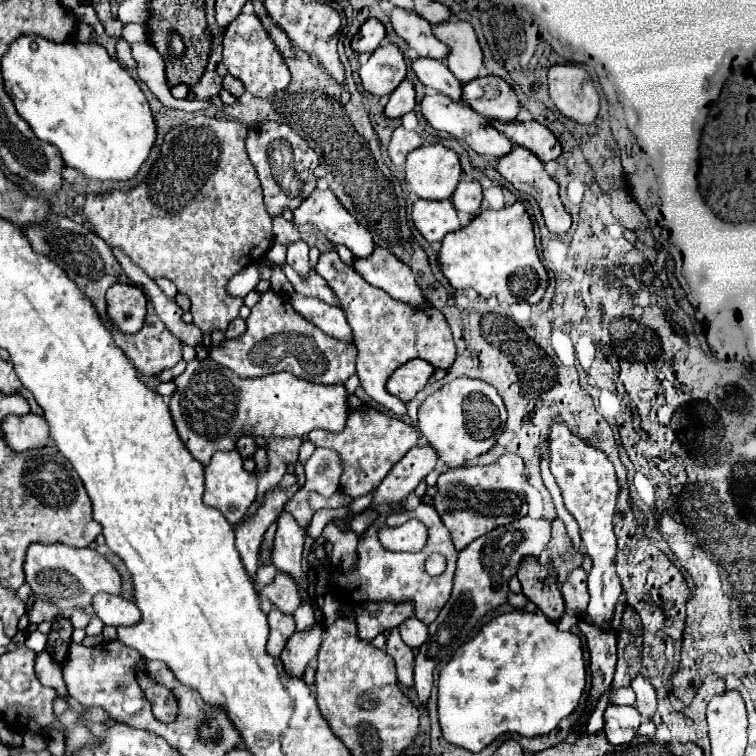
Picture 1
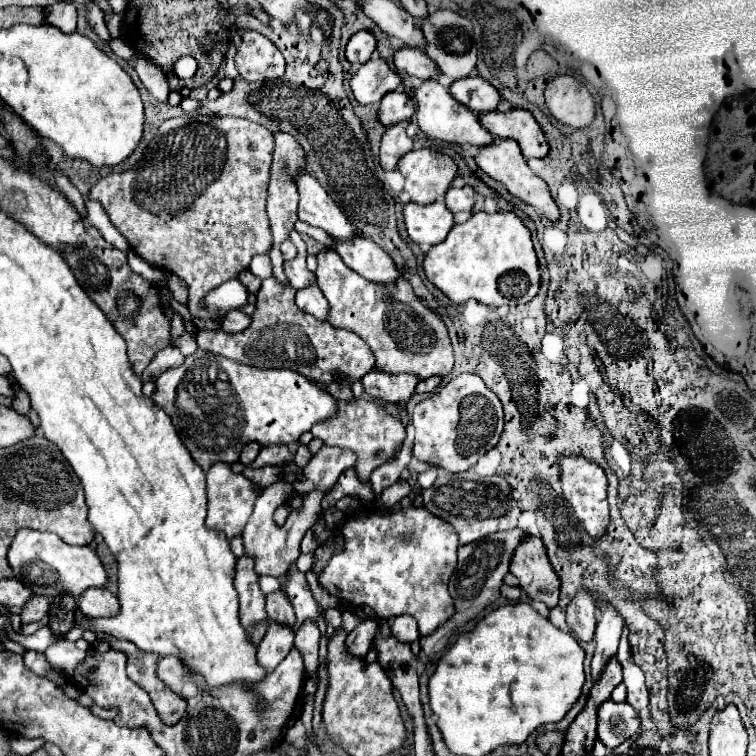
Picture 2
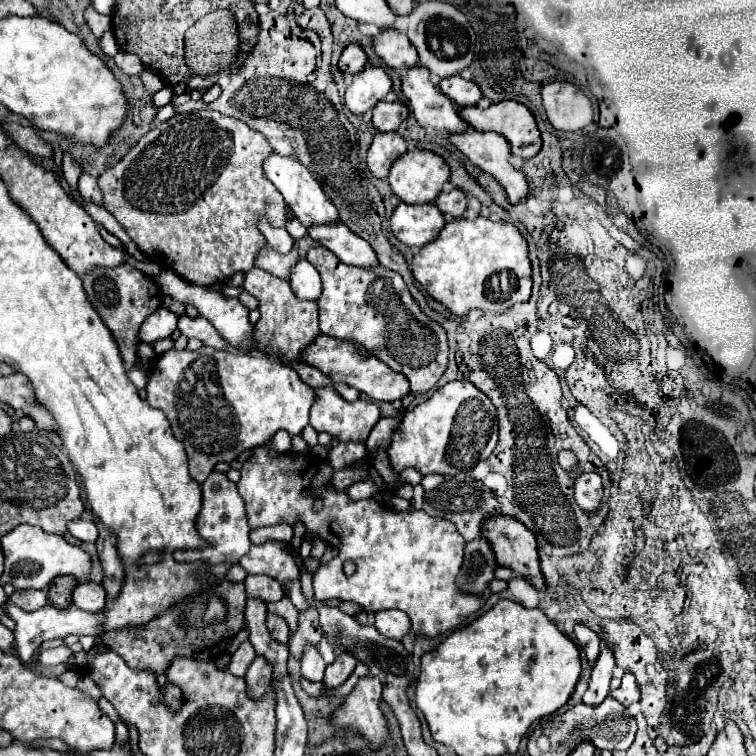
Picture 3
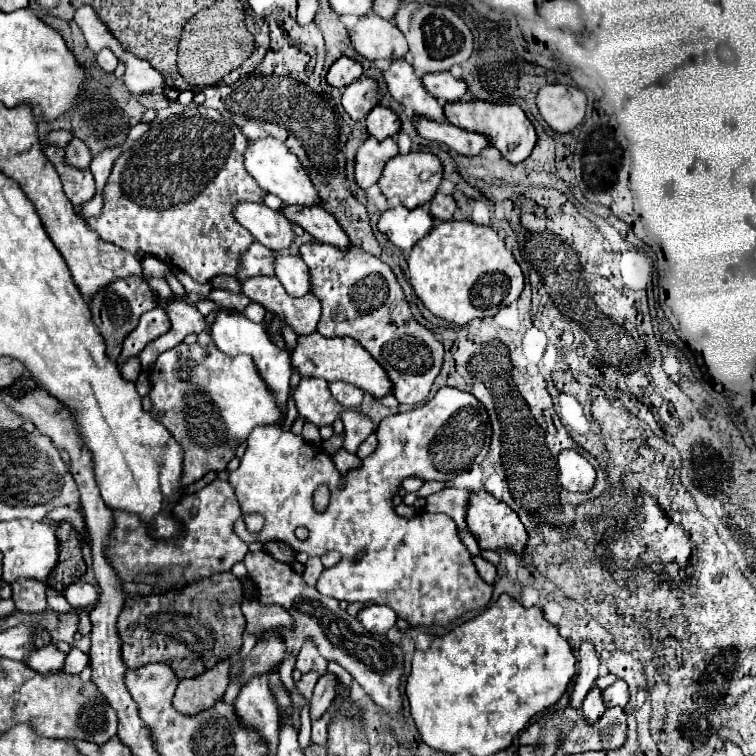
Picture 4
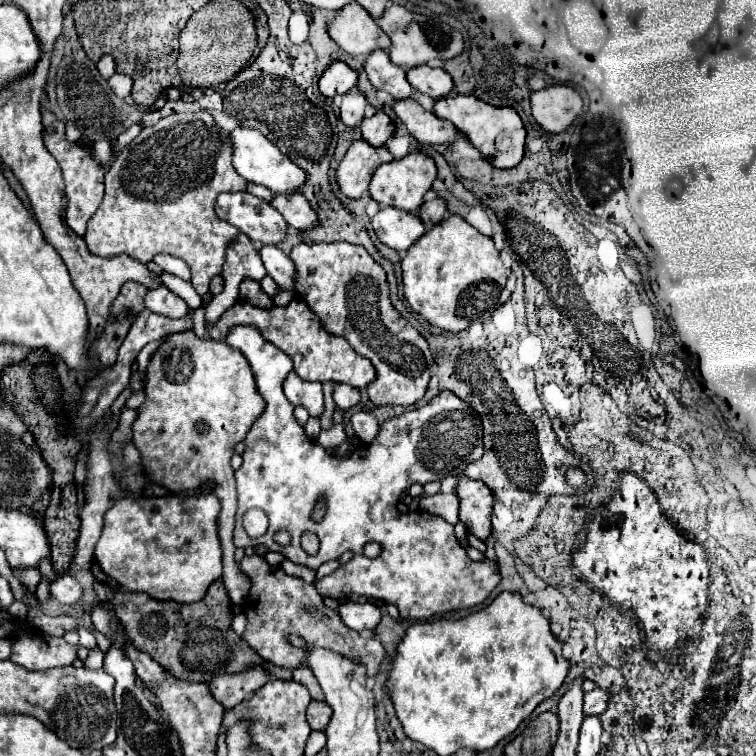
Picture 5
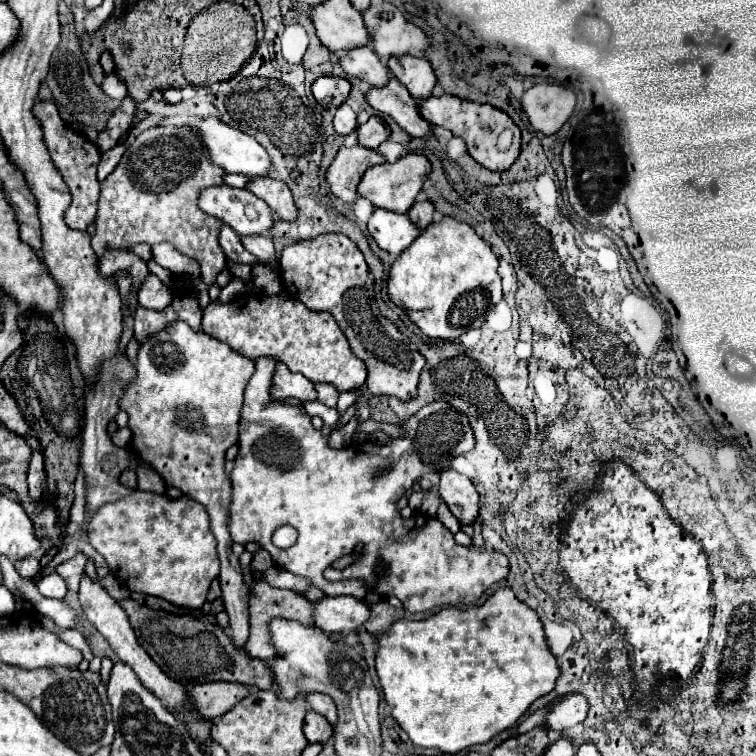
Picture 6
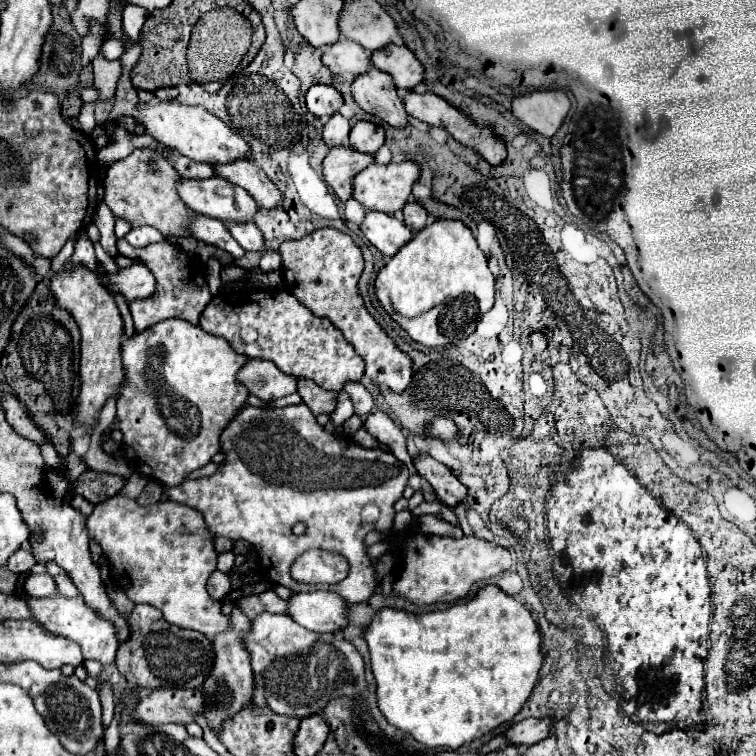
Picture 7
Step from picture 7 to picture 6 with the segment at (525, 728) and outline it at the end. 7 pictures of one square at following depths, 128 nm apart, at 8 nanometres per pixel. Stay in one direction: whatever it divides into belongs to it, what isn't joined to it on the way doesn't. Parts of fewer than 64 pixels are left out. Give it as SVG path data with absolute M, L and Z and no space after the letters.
M580 694L564 696L552 706L544 718L544 728L550 732L564 732L586 718L588 702Z

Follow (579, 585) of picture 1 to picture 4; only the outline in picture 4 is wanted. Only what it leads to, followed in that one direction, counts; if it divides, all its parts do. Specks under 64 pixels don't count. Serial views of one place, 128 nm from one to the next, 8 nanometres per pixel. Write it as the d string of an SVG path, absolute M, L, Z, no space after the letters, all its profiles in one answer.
M584 642L580 646L580 656L578 656L578 678L574 684L574 690L570 694L570 706L580 708L588 690L594 686L594 680L598 678L598 656L596 650L590 642Z

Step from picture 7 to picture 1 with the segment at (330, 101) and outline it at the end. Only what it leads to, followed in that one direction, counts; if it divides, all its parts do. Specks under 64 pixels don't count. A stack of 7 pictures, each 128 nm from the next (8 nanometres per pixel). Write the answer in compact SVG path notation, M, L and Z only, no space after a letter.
M370 18L370 20L366 20L362 24L362 28L358 30L358 34L352 38L350 48L354 52L358 52L358 54L364 54L364 52L370 54L370 52L374 52L380 46L380 42L384 40L384 36L386 36L384 26L376 18Z

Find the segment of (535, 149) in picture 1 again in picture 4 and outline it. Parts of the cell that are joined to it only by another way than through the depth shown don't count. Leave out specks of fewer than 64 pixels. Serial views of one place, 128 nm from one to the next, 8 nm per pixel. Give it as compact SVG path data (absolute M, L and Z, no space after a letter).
M470 100L470 102L446 102L444 104L444 116L450 120L450 124L460 126L470 132L484 134L490 142L490 146L498 148L500 154L510 162L518 164L530 156L536 144L536 132L534 126L528 122L526 114L516 104L490 104L482 100Z

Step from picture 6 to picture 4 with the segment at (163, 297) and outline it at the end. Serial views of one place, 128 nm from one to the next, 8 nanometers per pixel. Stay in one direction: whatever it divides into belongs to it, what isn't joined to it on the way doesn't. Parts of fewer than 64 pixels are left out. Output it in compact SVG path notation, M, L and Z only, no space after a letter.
M160 298L158 306L168 314L168 318L172 322L172 328L164 336L146 344L146 348L138 354L142 370L148 370L162 352L180 344L188 334L192 334L192 332L198 334L204 328L208 328L208 324L204 324L204 316L190 304L184 304L184 302L178 302L178 300L168 302L168 300Z

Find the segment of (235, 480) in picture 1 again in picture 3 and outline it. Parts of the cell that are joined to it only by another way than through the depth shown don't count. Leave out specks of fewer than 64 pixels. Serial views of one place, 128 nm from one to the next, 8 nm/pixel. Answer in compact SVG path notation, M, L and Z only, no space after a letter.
M212 472L206 478L206 482L202 482L202 510L196 516L196 530L208 546L200 552L176 550L174 560L178 560L178 562L204 562L204 564L220 564L220 562L234 564L244 554L248 554L252 544L250 544L250 538L248 538L250 528L248 528L244 502L240 500L236 484L230 482L226 478L226 474Z

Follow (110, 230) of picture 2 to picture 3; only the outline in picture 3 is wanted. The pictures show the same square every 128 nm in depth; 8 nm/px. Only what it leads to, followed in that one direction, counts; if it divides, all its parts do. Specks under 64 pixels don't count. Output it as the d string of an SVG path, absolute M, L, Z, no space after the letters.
M84 172L84 174L80 176L80 180L78 180L78 192L80 192L80 196L82 196L84 200L92 200L92 202L96 202L96 204L102 206L102 192L100 192L100 188L98 188L98 182L96 182L96 178L90 176L88 172Z

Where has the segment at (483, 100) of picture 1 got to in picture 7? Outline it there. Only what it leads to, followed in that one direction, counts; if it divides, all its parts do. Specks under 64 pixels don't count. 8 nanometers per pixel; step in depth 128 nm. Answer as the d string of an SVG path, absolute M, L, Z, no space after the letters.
M388 44L380 50L374 50L370 62L374 68L390 74L398 90L412 90L412 86L420 84L424 78L422 64L406 46Z

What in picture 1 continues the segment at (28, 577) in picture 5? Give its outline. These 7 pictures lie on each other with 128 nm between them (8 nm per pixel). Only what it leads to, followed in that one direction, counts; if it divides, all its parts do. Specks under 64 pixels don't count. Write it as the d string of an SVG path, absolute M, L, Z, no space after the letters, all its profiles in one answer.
M36 600L34 606L28 610L30 624L40 624L44 620L54 620L56 616L58 616L58 608L50 602L44 602L44 600Z

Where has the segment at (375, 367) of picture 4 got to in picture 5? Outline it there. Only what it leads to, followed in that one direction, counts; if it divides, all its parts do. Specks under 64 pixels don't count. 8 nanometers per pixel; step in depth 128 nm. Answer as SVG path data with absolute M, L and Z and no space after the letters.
M294 298L286 308L272 306L270 310L252 306L244 300L238 300L234 306L230 306L220 316L220 320L216 320L214 324L206 322L206 332L212 340L224 340L234 326L258 328L260 334L264 336L264 340L272 342L274 346L278 346L282 352L286 352L292 358L294 372L304 380L310 380L310 382L328 382L330 380L330 382L340 382L340 384L348 384L354 388L366 388L366 384L370 384L376 378L376 372L374 372L370 360L358 356L352 350L352 346L346 342L346 338L328 334L322 326L320 318L300 298Z

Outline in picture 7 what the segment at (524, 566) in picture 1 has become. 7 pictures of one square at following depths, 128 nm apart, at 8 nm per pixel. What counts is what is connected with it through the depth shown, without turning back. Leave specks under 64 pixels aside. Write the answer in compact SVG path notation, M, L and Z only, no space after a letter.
M420 454L418 458L414 458L414 466L416 466L416 472L430 482L436 496L446 506L454 506L466 498L466 486L452 474L448 466L436 462L432 456Z

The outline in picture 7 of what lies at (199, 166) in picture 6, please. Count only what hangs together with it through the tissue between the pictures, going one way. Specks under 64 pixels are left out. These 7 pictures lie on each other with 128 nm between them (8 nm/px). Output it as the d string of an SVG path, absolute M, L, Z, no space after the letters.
M134 150L130 156L112 162L104 176L104 202L114 212L116 218L126 218L134 228L138 226L154 226L162 234L190 236L186 226L194 212L186 208L176 192L176 180L180 174L172 168L172 164L154 150Z

